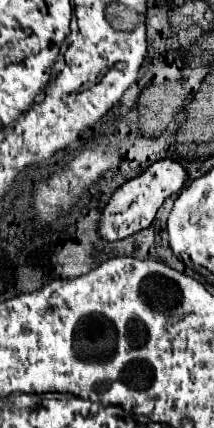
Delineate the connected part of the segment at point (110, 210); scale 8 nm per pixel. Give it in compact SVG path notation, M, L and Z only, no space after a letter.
M163 158L155 164L151 164L143 174L139 174L133 180L127 180L123 186L119 186L115 190L115 194L111 196L109 204L103 210L103 218L99 222L99 234L105 240L121 240L127 238L143 228L147 228L153 218L155 212L161 208L161 204L165 202L165 198L169 198L171 194L177 194L185 182L189 178L189 170L175 158Z

